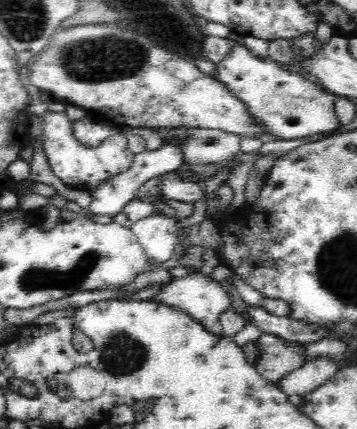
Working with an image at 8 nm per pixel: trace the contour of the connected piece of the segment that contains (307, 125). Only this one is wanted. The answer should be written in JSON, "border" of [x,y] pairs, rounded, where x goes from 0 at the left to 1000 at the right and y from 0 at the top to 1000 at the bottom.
{"border":[[[658,107],[647,126],[602,154],[602,186],[619,189],[653,221],[675,231],[703,268],[742,291],[745,324],[815,326],[818,322],[866,322],[880,312],[927,308],[952,289],[938,268],[938,219],[919,214],[899,196],[882,196],[866,184],[798,163],[793,154],[759,135],[731,135],[697,119],[686,107]]]}

